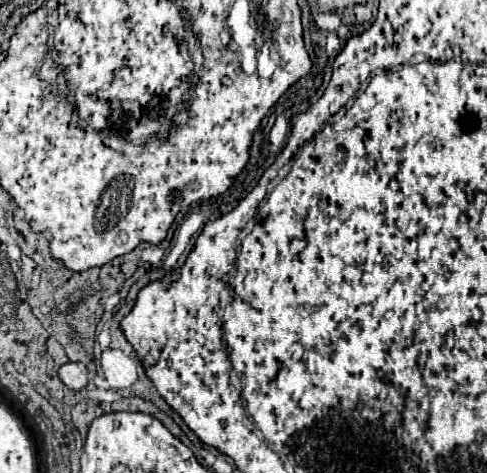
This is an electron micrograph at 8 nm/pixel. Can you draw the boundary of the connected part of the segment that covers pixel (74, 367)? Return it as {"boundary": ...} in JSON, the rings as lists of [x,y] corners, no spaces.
{"boundary":[[[65,363],[59,369],[59,377],[69,389],[85,389],[87,387],[87,367],[83,363]]]}

